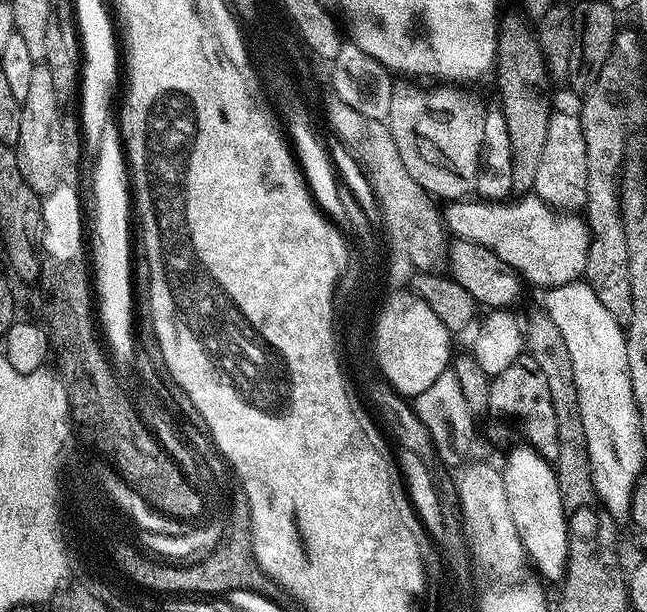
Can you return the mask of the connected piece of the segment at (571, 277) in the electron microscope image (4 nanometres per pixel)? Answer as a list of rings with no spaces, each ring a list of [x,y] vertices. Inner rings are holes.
[[[535,194],[519,197],[515,202],[517,204],[504,204],[508,202],[480,202],[484,204],[475,204],[472,198],[461,198],[449,203],[443,209],[442,219],[449,233],[454,232],[452,234],[455,237],[473,240],[476,244],[486,246],[494,254],[498,254],[498,258],[502,258],[502,262],[511,266],[527,283],[529,280],[532,284],[541,284],[541,289],[547,290],[579,281],[584,274],[588,247],[592,241],[592,233],[587,219],[580,214],[569,214],[564,210],[557,210]],[[520,216],[522,219],[528,220],[528,224],[522,225],[521,228]],[[491,220],[493,220],[492,233],[484,232]]]

